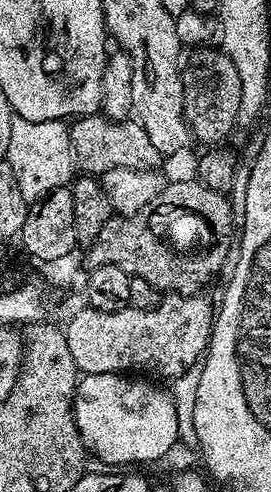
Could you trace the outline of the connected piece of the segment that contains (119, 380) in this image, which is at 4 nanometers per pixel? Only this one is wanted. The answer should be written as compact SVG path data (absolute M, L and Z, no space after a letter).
M86 374L75 388L75 421L83 439L83 447L100 460L103 466L139 466L150 460L159 460L171 452L171 447L181 440L177 426L177 406L170 391L158 388L158 383L143 378L128 378L123 374Z

